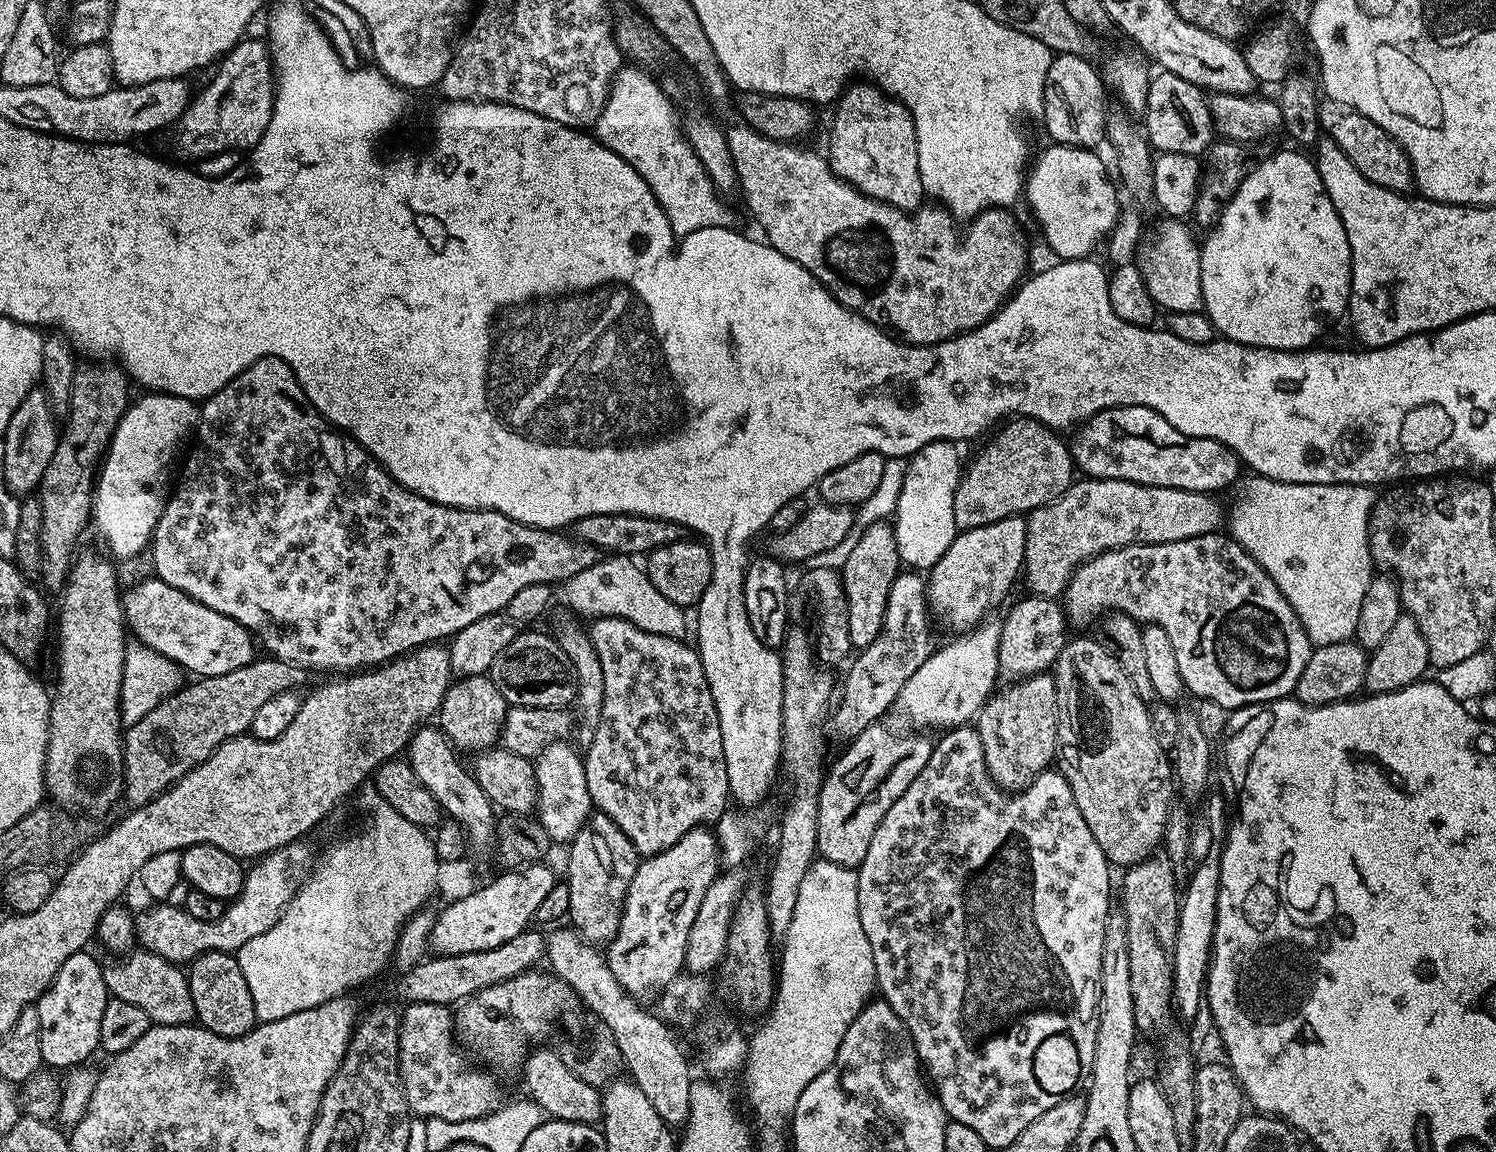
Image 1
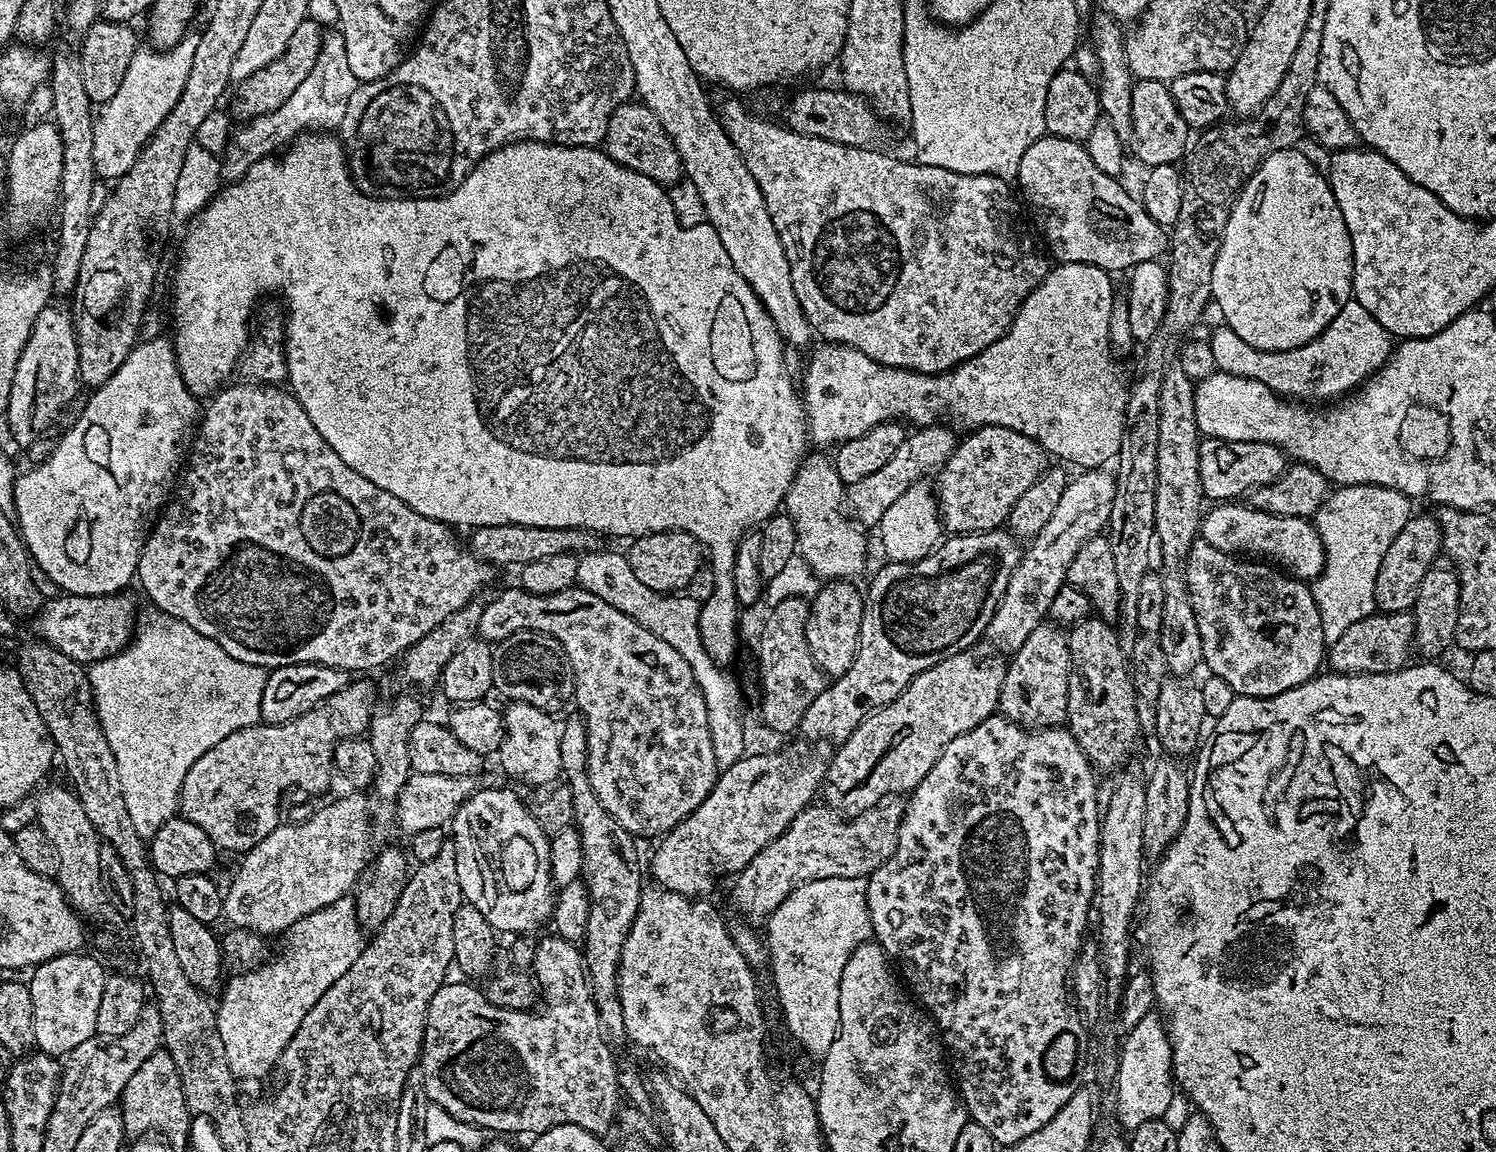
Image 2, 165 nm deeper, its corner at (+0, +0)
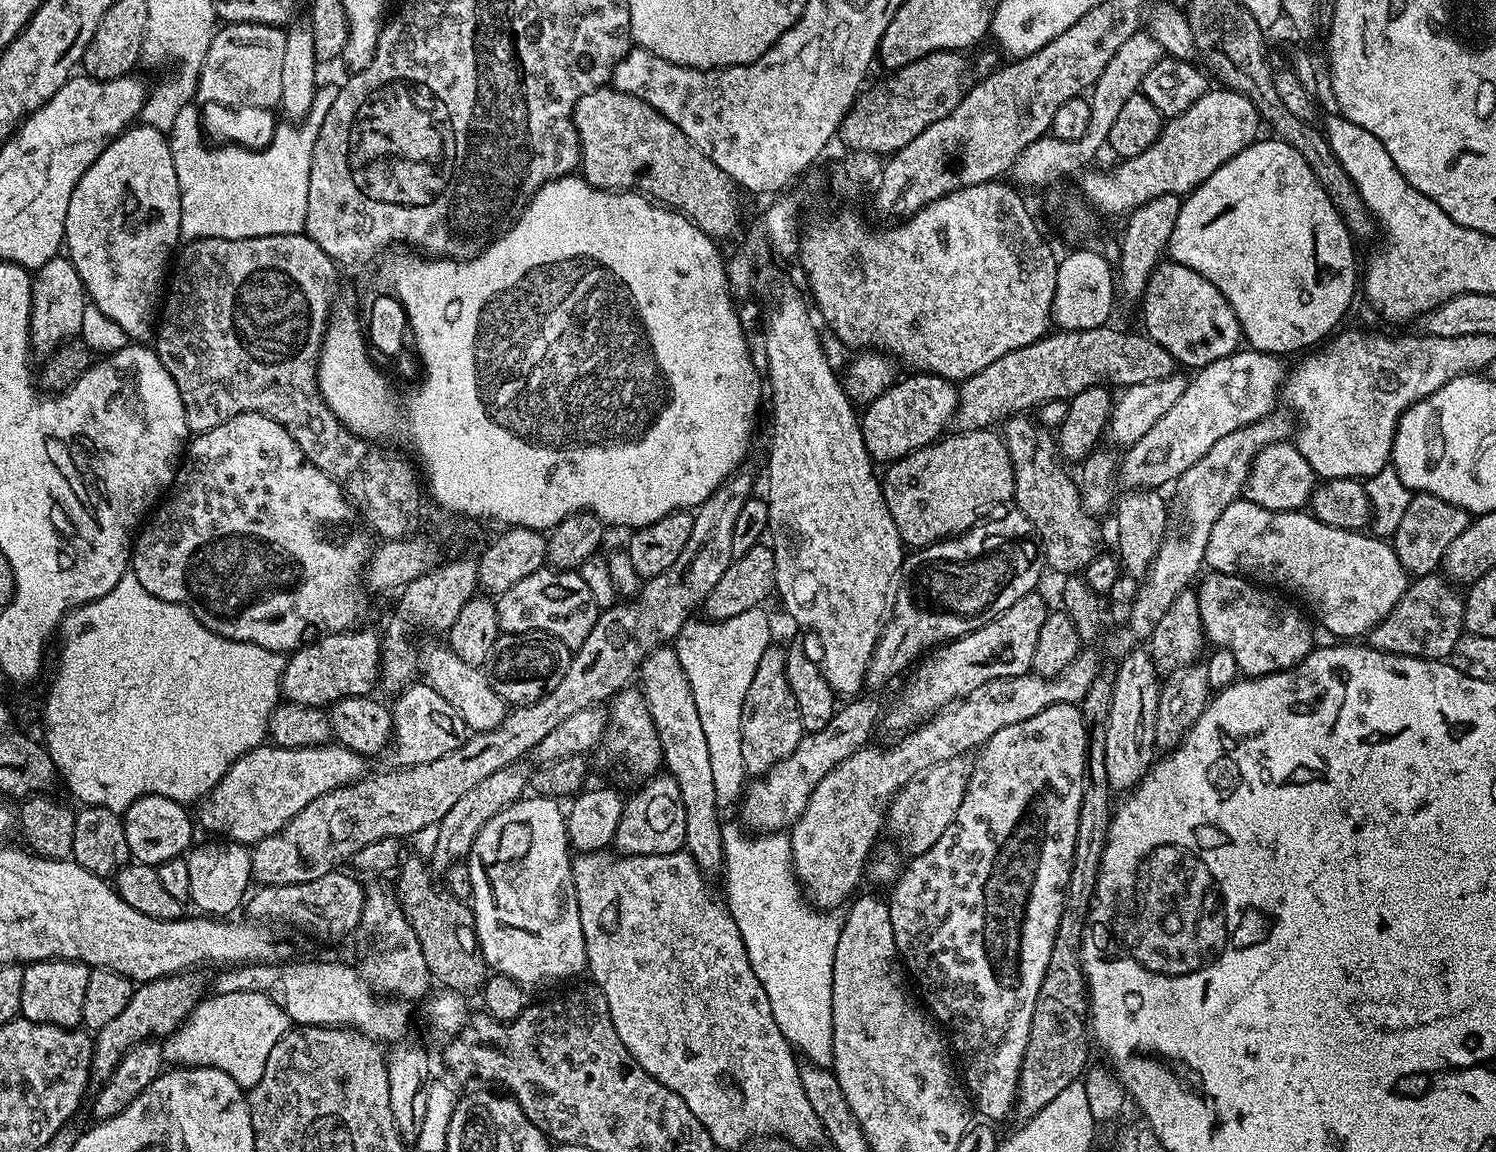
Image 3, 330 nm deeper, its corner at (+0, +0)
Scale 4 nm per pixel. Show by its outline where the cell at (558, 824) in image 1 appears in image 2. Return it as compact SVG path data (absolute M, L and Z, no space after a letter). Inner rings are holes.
M509 703L503 709L504 718L504 741L498 753L500 764L512 776L521 776L528 783L528 786L537 784L550 784L561 779L560 771L560 755L558 754L558 746L560 745L560 724L557 717L550 712L542 711L538 706L530 706L529 704Z

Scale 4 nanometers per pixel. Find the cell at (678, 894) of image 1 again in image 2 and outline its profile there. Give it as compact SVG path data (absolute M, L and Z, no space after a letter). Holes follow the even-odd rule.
M799 742L784 748L781 752L760 752L757 756L745 754L734 766L723 769L716 778L716 785L710 794L678 826L659 841L652 856L652 876L659 887L677 892L689 898L704 898L716 884L716 876L723 872L739 874L746 865L774 838L778 838L798 818L803 808L817 799L828 772L830 748L827 743Z

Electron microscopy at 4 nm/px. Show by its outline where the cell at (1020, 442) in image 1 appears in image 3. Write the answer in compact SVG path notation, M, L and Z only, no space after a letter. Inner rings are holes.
M996 430L960 432L955 435L945 435L925 448L917 448L901 460L893 460L887 465L885 472L888 473L883 473L882 487L890 518L894 518L900 539L909 549L926 548L929 544L938 544L955 534L967 532L977 523L976 511L979 508L987 504L1004 504L1007 500L1009 503L1014 497L1014 466L1003 435Z

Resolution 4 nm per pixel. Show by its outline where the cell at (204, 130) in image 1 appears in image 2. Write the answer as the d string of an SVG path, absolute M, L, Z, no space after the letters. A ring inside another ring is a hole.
M304 19L298 26L298 30L294 30L294 38L290 38L282 55L274 58L270 66L250 74L250 78L239 81L237 88L240 89L232 100L231 115L237 121L240 119L240 122L247 122L278 110L278 106L282 106L282 102L286 102L286 98L290 98L290 94L294 94L294 90L302 86L302 81L310 75L310 70L314 70L314 62L318 62L318 50L322 50L324 33L325 29L321 24Z

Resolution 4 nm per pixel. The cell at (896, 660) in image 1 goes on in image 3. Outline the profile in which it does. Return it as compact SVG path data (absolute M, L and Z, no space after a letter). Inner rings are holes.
M1011 511L997 520L988 520L985 524L977 523L967 532L941 540L938 544L929 544L926 548L917 548L905 555L904 563L900 565L898 583L894 588L890 615L883 621L876 649L870 658L866 677L869 689L882 687L904 671L908 664L916 659L919 661L920 652L927 653L935 646L959 640L960 637L986 626L986 622L1010 610L1010 606L1014 606L1018 598L1037 591L1036 583L1040 580L1040 571L1045 571L1046 565L1042 559L1036 529L1021 512Z

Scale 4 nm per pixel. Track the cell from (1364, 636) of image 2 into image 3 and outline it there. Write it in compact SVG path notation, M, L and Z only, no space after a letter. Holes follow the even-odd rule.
M1443 575L1418 576L1409 583L1402 598L1382 618L1378 626L1367 633L1367 643L1379 652L1409 656L1419 660L1447 661L1454 650L1454 642L1465 631L1465 597L1455 592L1457 589Z

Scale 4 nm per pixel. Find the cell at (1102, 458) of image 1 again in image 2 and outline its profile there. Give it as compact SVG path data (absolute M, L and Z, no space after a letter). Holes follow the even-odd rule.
M1204 438L1200 441L1200 481L1204 487L1204 495L1212 502L1232 502L1237 498L1247 497L1252 489L1266 486L1277 480L1286 467L1286 457L1278 446L1266 442L1230 442Z

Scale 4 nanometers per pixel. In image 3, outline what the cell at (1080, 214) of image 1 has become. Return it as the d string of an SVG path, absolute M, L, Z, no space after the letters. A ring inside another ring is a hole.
M1260 138L1247 144L1241 152L1234 154L1234 158L1230 158L1221 168L1214 170L1214 174L1210 174L1208 180L1204 180L1198 187L1193 188L1183 197L1178 222L1174 222L1174 230L1168 239L1166 252L1175 263L1202 274L1202 278L1206 278L1214 286L1218 286L1218 290L1228 299L1234 314L1238 318L1243 339L1247 343L1249 340L1252 343L1249 345L1255 351L1271 352L1273 354L1285 354L1284 352L1300 354L1313 346L1319 345L1321 341L1331 337L1341 327L1340 319L1347 314L1348 307L1352 304L1352 295L1358 292L1356 252L1352 249L1354 241L1352 235L1348 232L1348 227L1344 225L1340 211L1332 205L1331 198L1326 194L1326 190L1321 186L1320 180L1314 174L1312 167L1306 162L1306 158L1302 158L1302 154L1298 154L1298 150L1294 150L1294 146L1290 146L1285 140L1267 139Z

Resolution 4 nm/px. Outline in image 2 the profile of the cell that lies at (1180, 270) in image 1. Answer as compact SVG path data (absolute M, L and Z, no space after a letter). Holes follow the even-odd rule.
M1355 298L1348 300L1346 306L1342 306L1342 310L1338 310L1338 318L1334 318L1334 322L1330 322L1330 326L1326 326L1326 330L1322 330L1322 334L1318 334L1318 338L1285 352L1258 350L1254 346L1242 342L1242 338L1238 338L1238 334L1234 334L1234 330L1230 330L1226 326L1219 327L1213 330L1212 336L1210 335L1217 369L1242 378L1254 378L1258 382L1262 382L1262 386L1270 386L1270 390L1274 390L1278 395L1293 402L1339 401L1355 392L1365 380L1370 379L1387 362L1394 347L1392 333L1387 332L1382 326L1382 322L1378 322L1374 318L1374 314L1370 314L1370 310L1366 310L1366 306L1362 306Z

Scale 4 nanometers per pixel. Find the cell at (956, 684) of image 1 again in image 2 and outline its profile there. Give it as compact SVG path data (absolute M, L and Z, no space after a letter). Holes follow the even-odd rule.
M1084 470L1076 475L1080 476L1073 475L1062 490L1062 498L1058 498L1058 506L1050 522L1046 522L1046 526L1042 526L1039 534L1032 537L1023 549L1020 564L1010 578L1010 586L1006 586L1006 594L1002 594L998 610L994 610L994 618L990 618L986 640L996 647L993 649L997 653L1017 652L1022 642L1030 638L1030 630L1047 617L1054 594L1065 587L1066 570L1070 562L1074 562L1074 554L1078 554L1086 541L1107 529L1116 489L1113 473L1108 470Z

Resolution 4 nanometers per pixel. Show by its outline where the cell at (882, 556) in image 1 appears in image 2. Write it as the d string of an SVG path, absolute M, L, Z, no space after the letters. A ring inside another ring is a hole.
M828 582L817 591L810 600L808 621L806 622L806 642L810 646L810 654L825 677L835 678L846 674L854 662L856 652L860 649L860 631L862 630L862 614L864 613L865 593L855 588L852 582Z

